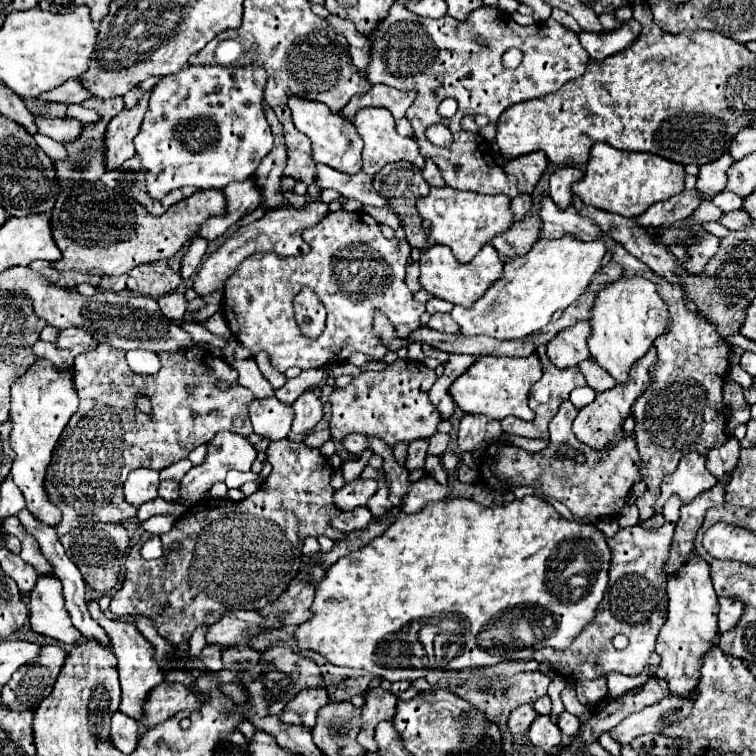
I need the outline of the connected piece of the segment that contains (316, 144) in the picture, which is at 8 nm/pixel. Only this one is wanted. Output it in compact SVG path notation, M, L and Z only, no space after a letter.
M290 97L288 101L290 109L292 109L292 119L298 131L306 133L312 141L312 157L316 163L328 165L340 173L348 173L354 175L360 171L362 167L362 139L356 133L356 127L352 123L348 123L340 113L330 113L330 109L324 103L316 103L316 101L306 101L300 97Z

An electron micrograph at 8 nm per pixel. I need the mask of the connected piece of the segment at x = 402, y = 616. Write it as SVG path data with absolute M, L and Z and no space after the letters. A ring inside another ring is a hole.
M524 497L522 501L512 501L506 505L484 507L470 499L450 499L428 503L420 513L400 513L394 523L368 545L358 551L352 551L340 557L332 567L328 567L324 579L316 585L314 603L310 607L312 617L298 625L294 631L296 645L302 651L316 651L326 657L328 663L340 667L354 667L366 669L374 677L382 677L388 681L416 681L424 677L430 669L444 669L444 671L462 671L474 667L496 665L502 661L526 661L532 659L532 653L540 647L558 647L564 649L572 639L594 619L596 607L606 591L608 585L608 565L610 565L610 547L606 543L606 535L598 531L594 525L582 525L576 521L564 519L552 505L540 501L538 497ZM396 649L402 657L396 657Z

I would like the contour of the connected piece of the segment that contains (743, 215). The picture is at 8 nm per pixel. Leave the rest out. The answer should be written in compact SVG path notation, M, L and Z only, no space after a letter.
M730 211L730 213L724 213L718 223L722 223L728 229L744 229L750 223L750 217L746 211Z

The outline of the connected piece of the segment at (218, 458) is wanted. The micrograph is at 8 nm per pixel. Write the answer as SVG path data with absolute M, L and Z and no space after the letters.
M220 431L220 433L216 433L216 437L208 443L208 459L206 459L206 463L202 463L202 465L198 465L198 467L192 467L192 469L184 475L184 479L182 479L182 483L180 483L180 495L182 495L182 497L180 497L178 503L180 503L180 505L192 505L192 503L196 503L198 499L204 497L204 493L212 487L212 483L224 481L224 477L226 477L226 473L228 473L230 469L250 471L254 459L256 459L256 449L246 441L246 437L242 437L242 435L238 435L238 433L230 433L230 431Z

